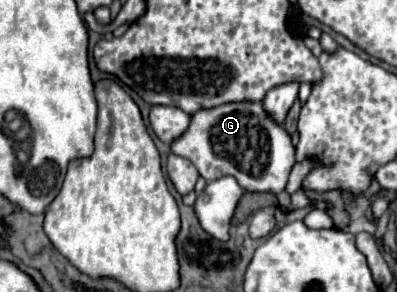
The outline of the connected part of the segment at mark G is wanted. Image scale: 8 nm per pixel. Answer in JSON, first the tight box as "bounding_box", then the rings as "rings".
{"bounding_box":[170,102,294,194],"rings":[[[232,102],[200,110],[190,116],[190,126],[170,144],[172,154],[188,158],[204,180],[234,176],[248,192],[278,194],[288,182],[294,164],[294,144],[284,124],[274,122],[264,112],[262,102]]]}

